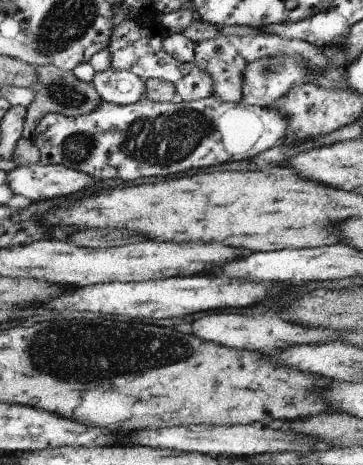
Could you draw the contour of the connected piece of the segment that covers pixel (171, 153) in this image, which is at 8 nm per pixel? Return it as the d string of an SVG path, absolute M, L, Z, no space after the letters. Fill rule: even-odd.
M142 97L140 101L136 101L134 105L116 105L115 103L101 101L100 105L96 109L93 109L90 113L79 115L78 117L64 116L60 114L48 113L36 125L34 133L32 133L31 141L38 147L40 151L40 163L42 165L65 165L70 169L76 169L90 177L94 177L96 180L103 181L104 179L120 179L124 182L134 181L136 179L142 179L143 177L168 177L170 175L176 175L176 173L184 173L192 169L206 169L206 167L212 167L214 165L231 163L234 161L244 161L254 159L256 155L260 155L266 149L270 147L276 147L284 140L286 135L286 129L288 129L288 119L284 115L280 115L278 109L270 108L262 109L260 106L245 105L242 102L232 103L225 101L218 101L216 97L207 97L202 100L192 100L184 102L181 100L175 100L172 102L155 102L149 100L147 97Z

